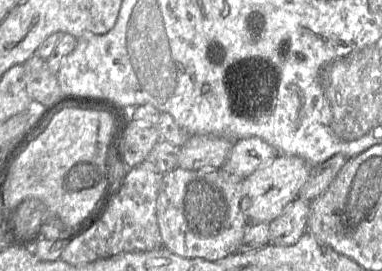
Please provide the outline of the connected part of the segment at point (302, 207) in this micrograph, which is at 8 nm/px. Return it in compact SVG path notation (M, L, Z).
M296 199L282 214L269 223L268 245L291 246L307 233L308 216L312 201Z

